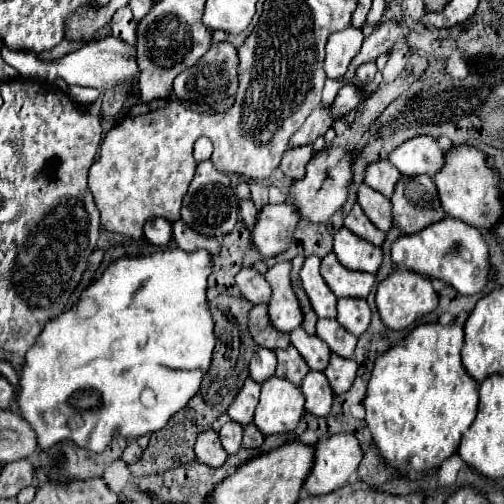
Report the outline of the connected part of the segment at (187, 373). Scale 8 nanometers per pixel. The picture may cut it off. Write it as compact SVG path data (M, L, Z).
M171 248L171 250L161 250L161 252L153 252L149 256L139 256L139 258L119 258L113 264L109 264L105 268L105 272L83 290L79 302L71 310L63 312L57 320L51 320L45 324L45 328L39 334L33 348L25 354L25 364L19 372L19 392L17 392L19 412L27 420L27 424L35 430L39 448L49 448L63 440L71 440L77 446L99 454L107 448L107 444L111 442L111 438L115 434L125 436L127 440L133 440L139 436L151 436L153 432L161 430L167 424L167 420L195 396L205 370L209 368L211 352L215 346L213 320L211 320L207 300L205 300L205 288L207 288L209 274L211 274L211 256L207 250L185 252L181 248Z

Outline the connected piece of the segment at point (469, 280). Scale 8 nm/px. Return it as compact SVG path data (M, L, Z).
M445 216L443 220L429 224L427 228L413 232L413 234L401 234L391 244L391 260L395 266L403 266L411 272L417 272L427 278L439 278L447 282L453 290L459 294L477 294L485 288L487 282L487 244L481 236L481 232L465 222L459 222L455 218Z

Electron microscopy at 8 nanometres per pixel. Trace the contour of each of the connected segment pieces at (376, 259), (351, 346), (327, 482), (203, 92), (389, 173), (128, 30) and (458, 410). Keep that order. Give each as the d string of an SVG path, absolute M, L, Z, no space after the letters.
M345 226L335 234L333 252L335 252L339 264L343 264L345 268L359 270L359 272L369 272L369 274L377 272L377 268L381 264L381 258L383 258L381 248L361 240L359 236L355 236Z
M319 320L317 336L331 348L333 354L341 358L353 358L357 338L351 336L337 320Z
M337 434L317 442L315 464L303 484L309 496L323 496L335 488L343 488L351 474L357 472L363 460L363 450L353 434Z
M229 42L213 44L211 50L193 68L187 68L175 78L173 92L177 100L183 100L187 104L215 106L225 98L233 98L237 94L237 66L239 66L237 50Z
M383 160L383 162L373 162L367 166L363 182L369 188L375 188L377 192L381 192L383 196L391 196L395 188L393 184L399 180L399 176L401 174L397 172L397 168L393 168L387 160Z
M125 6L125 8L119 8L115 14L113 14L113 20L111 20L111 34L117 38L117 40L125 40L125 44L133 44L135 42L135 20L133 20L133 14L131 10Z
M421 324L411 334L407 334L397 346L389 348L375 362L367 396L363 406L367 410L365 424L379 448L381 456L393 464L399 472L423 472L429 468L441 466L445 458L449 458L457 446L461 436L469 430L475 414L477 414L477 382L465 372L461 364L461 348L463 348L463 326L453 324Z

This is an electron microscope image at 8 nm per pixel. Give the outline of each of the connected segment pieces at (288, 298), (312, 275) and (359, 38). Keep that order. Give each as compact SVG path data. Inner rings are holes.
M279 262L267 270L265 280L271 284L271 300L269 300L269 320L271 326L279 332L291 332L301 326L303 314L297 302L297 296L291 290L289 282L291 262Z
M317 256L305 258L303 268L299 272L303 290L307 292L307 298L311 302L311 308L315 310L317 318L335 318L337 316L337 310L335 310L337 298L329 290L329 286L323 282L323 278L319 274L319 264L321 264L321 258L317 258Z
M347 26L329 36L327 42L327 58L325 58L325 72L329 78L339 80L349 70L351 60L357 56L363 44L363 30L355 26Z

